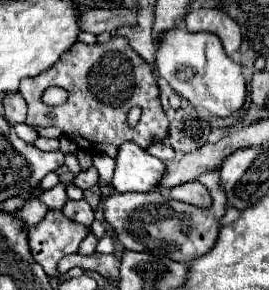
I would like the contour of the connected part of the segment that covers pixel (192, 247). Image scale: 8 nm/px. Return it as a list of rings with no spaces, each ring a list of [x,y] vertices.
[[[211,171],[199,177],[211,195],[209,207],[197,207],[171,199],[161,191],[149,193],[113,193],[101,199],[103,217],[117,235],[117,239],[131,251],[143,251],[159,257],[167,257],[179,263],[191,263],[193,259],[211,251],[219,235],[219,219],[225,215],[227,197],[223,195],[219,171]]]

